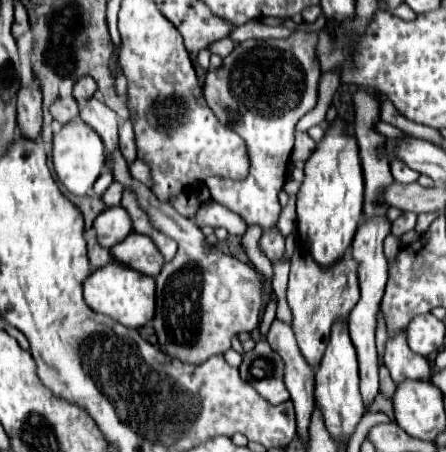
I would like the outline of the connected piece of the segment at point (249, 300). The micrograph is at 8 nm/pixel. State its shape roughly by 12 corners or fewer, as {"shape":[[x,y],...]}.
{"shape":[[119,147],[113,181],[179,243],[155,277],[153,327],[193,365],[251,333],[261,275],[207,245],[191,219],[131,177]]}

